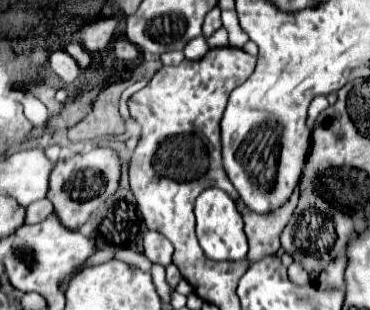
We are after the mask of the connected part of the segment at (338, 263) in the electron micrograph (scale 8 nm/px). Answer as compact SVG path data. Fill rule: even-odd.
M341 254L339 258L335 258L335 262L329 262L327 270L321 272L321 276L317 278L319 286L321 288L327 288L327 286L341 288L345 284L345 268L347 268L347 256Z

